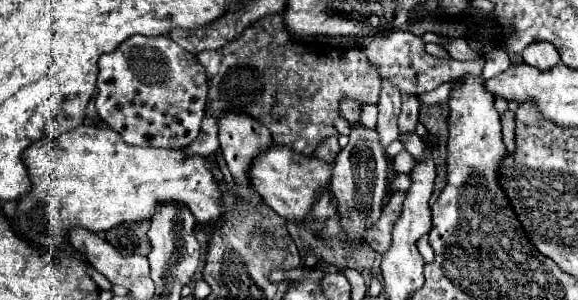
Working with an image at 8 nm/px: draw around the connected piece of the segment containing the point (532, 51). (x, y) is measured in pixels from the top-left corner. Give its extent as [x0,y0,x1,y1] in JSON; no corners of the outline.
[521,42,561,70]

